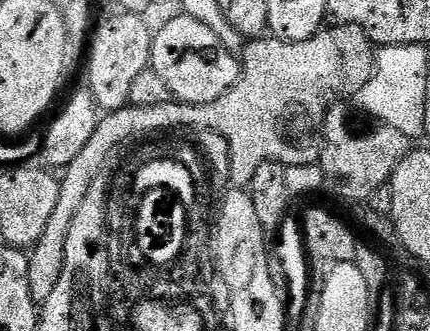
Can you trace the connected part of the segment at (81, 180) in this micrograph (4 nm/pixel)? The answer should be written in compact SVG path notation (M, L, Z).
M340 23L322 28L320 33L311 39L302 41L281 41L272 35L262 36L248 42L245 57L240 58L241 74L235 84L226 93L219 95L206 105L182 105L170 99L162 105L135 107L128 104L123 109L114 109L106 112L100 118L87 143L83 143L83 151L70 156L69 166L65 174L60 174L59 203L55 203L55 211L51 214L43 235L29 253L29 278L31 279L31 295L33 300L44 303L51 299L51 291L59 284L59 275L63 275L63 259L67 259L67 231L71 231L71 223L79 211L83 199L87 199L87 191L91 191L91 183L95 178L102 176L107 165L107 151L111 147L119 146L118 141L132 132L142 130L156 133L163 129L173 129L176 125L194 125L194 130L213 129L225 137L230 145L230 182L237 187L249 187L259 167L266 163L280 163L287 165L315 165L321 159L323 144L323 130L325 116L331 106L338 100L340 93L356 91L361 85L368 83L374 69L375 46L363 30L357 25L343 25Z

